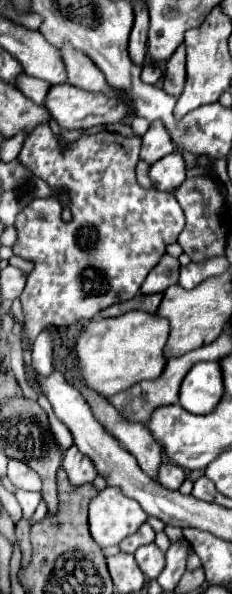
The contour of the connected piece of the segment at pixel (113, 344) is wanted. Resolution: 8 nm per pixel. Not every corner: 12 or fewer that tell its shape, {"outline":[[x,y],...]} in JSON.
{"outline":[[90,319],[74,345],[84,383],[112,397],[166,367],[170,321]]}

